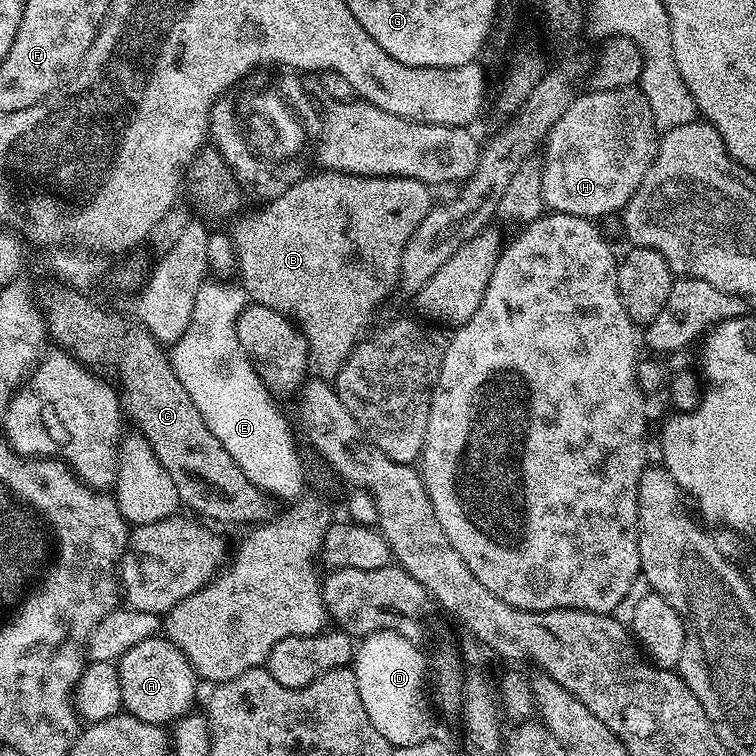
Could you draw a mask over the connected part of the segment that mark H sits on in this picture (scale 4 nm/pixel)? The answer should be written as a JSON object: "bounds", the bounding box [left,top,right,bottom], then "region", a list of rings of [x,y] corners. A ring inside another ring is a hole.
{"bounds":[540,87,658,218],"region":[[[639,87],[619,88],[594,92],[591,90],[577,95],[572,105],[554,122],[548,131],[548,138],[542,145],[544,160],[540,164],[542,174],[542,198],[545,209],[566,215],[578,215],[589,218],[619,213],[628,205],[632,191],[638,187],[641,178],[650,170],[656,157],[658,130],[650,114],[650,106]]]}

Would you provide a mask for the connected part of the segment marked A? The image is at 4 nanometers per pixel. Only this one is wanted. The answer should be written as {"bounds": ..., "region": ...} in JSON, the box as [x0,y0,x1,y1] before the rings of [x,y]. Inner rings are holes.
{"bounds":[118,635,198,725],"region":[[[159,635],[130,646],[118,661],[120,671],[120,703],[129,716],[147,724],[171,725],[193,711],[198,677],[188,661],[167,638]]]}

